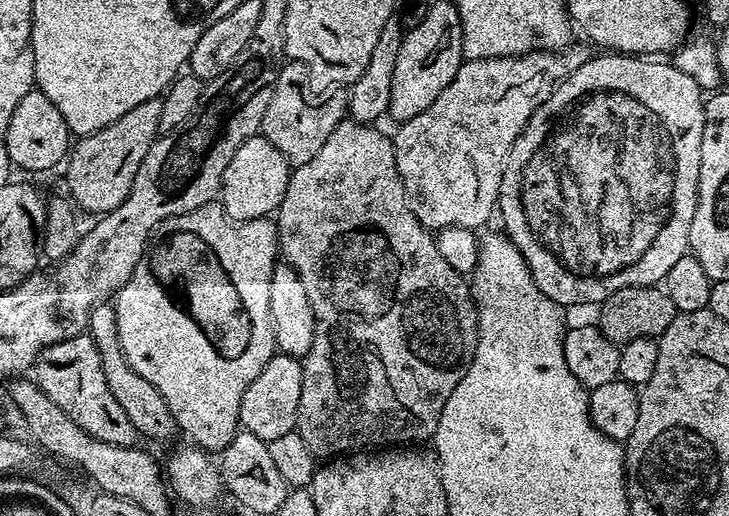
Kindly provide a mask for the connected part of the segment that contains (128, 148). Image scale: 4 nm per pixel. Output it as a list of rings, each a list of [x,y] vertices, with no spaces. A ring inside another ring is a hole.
[[[162,99],[147,100],[142,106],[134,106],[134,110],[126,110],[118,122],[110,122],[102,130],[98,130],[89,136],[81,136],[71,145],[70,155],[67,157],[68,164],[68,188],[71,199],[77,209],[85,208],[88,212],[103,214],[112,212],[130,194],[130,186],[134,186],[134,174],[138,174],[138,166],[142,166],[142,158],[146,158],[146,150],[161,135],[158,130],[158,117],[162,114]]]

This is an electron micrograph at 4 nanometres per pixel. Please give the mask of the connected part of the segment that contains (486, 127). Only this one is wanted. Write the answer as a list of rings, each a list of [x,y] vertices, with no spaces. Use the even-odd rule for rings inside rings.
[[[572,42],[559,50],[537,50],[528,52],[525,56],[499,56],[498,58],[478,58],[477,60],[465,59],[464,63],[460,65],[458,74],[454,74],[454,82],[450,82],[450,86],[446,86],[446,90],[442,90],[442,94],[438,94],[438,98],[434,98],[434,102],[430,102],[430,106],[426,106],[426,110],[422,110],[422,114],[418,114],[418,118],[403,121],[397,127],[400,129],[394,132],[394,143],[398,153],[398,174],[402,178],[402,186],[406,190],[410,210],[414,210],[418,222],[422,222],[424,228],[439,230],[450,226],[462,226],[463,228],[480,230],[480,227],[491,216],[494,216],[500,202],[502,174],[506,170],[506,162],[510,158],[510,150],[514,146],[518,134],[522,134],[522,130],[527,126],[528,119],[532,117],[534,110],[538,110],[538,106],[542,106],[542,102],[546,102],[546,98],[550,98],[550,94],[554,94],[554,90],[558,90],[558,86],[562,86],[562,82],[566,82],[566,78],[570,78],[570,74],[574,74],[574,70],[578,70],[578,66],[582,66],[592,59],[594,55],[593,49],[587,43],[584,44]]]

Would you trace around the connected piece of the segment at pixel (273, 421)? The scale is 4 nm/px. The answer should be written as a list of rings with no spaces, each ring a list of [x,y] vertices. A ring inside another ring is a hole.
[[[277,354],[262,366],[262,374],[246,386],[240,403],[240,428],[250,434],[258,434],[263,440],[273,440],[282,434],[296,431],[298,398],[302,398],[303,363],[295,356]]]

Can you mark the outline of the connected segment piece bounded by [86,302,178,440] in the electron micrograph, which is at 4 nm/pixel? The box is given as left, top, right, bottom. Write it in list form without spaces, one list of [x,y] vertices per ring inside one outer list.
[[[105,302],[96,304],[88,319],[87,335],[91,336],[98,354],[102,358],[102,374],[106,374],[106,386],[110,386],[110,394],[118,401],[118,406],[134,422],[134,430],[141,437],[149,436],[152,440],[172,440],[178,436],[178,429],[174,422],[174,414],[170,414],[170,406],[166,406],[166,398],[126,362],[126,354],[122,350],[122,342],[118,342],[118,318],[115,307]]]

